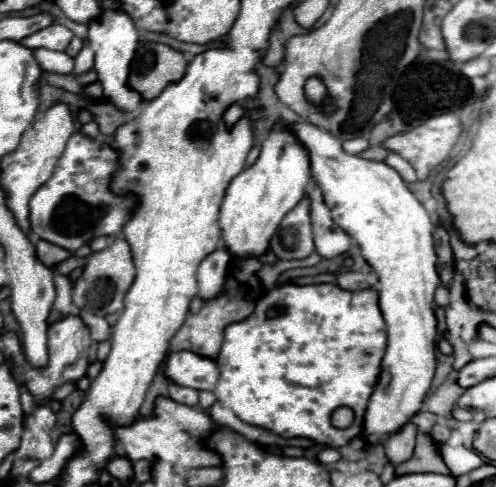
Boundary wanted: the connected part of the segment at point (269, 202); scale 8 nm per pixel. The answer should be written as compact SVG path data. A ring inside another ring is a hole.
M274 127L262 143L260 157L254 165L238 173L224 195L220 207L220 231L224 247L236 257L258 257L268 249L268 241L278 229L284 215L296 207L310 183L308 149L286 127Z

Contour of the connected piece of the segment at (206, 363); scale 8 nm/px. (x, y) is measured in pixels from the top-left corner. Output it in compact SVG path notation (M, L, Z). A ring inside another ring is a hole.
M176 351L168 357L166 377L198 391L214 391L220 371L214 359L196 355L192 351Z

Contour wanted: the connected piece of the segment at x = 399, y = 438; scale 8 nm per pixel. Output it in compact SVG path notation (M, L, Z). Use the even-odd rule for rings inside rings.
M406 423L400 431L386 435L384 447L386 447L386 455L388 455L390 463L400 465L400 463L408 461L412 457L414 443L416 443L416 425L414 423Z

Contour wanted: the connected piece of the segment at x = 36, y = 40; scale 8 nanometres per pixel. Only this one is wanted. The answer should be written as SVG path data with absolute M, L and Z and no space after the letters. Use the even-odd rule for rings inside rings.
M50 25L46 29L36 31L34 35L30 35L28 39L20 41L26 47L38 49L38 47L46 47L46 49L54 49L54 51L64 51L70 43L70 39L74 37L74 33L70 29L66 29L64 25Z

